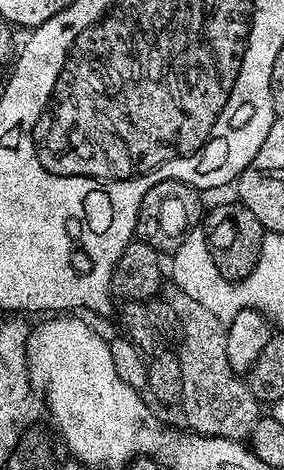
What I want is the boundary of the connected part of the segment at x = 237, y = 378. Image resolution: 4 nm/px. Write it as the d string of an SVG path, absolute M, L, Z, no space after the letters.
M169 291L165 298L177 313L180 322L178 334L183 335L183 344L177 347L181 361L181 397L178 406L183 407L183 419L188 423L186 426L196 435L246 440L253 425L257 425L261 418L261 404L251 392L248 380L229 365L224 320L215 317L182 291Z

